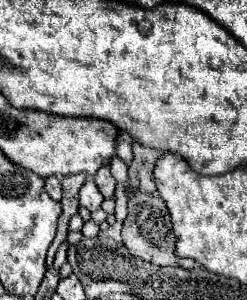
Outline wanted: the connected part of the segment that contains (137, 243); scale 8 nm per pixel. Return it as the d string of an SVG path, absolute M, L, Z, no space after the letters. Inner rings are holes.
M132 193L132 197L128 199L128 217L124 221L124 229L122 229L122 241L124 247L130 251L132 257L160 265L160 267L184 267L184 269L192 269L194 261L192 259L182 259L176 257L174 253L174 243L176 237L172 233L172 223L170 223L170 215L168 209L164 205L164 201L156 195L146 195L146 193Z

